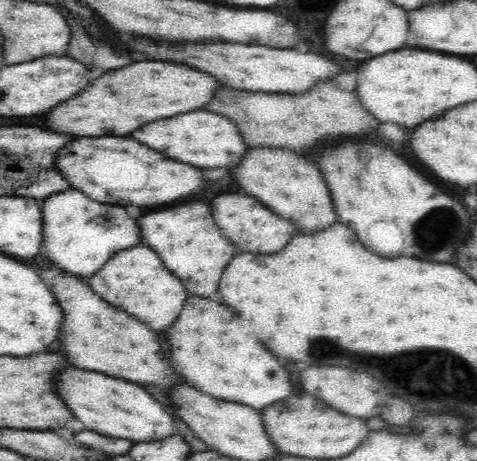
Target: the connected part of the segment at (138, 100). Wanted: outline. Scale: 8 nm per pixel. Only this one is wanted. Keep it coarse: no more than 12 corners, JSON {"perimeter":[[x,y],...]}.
{"perimeter":[[138,61],[46,113],[69,136],[130,135],[202,109],[220,83]]}

